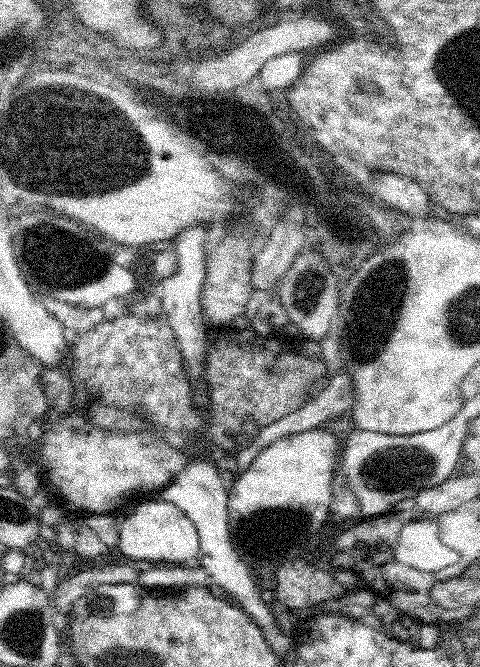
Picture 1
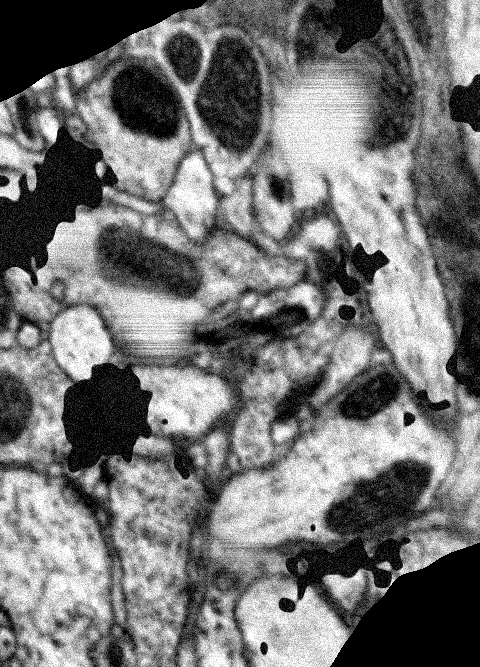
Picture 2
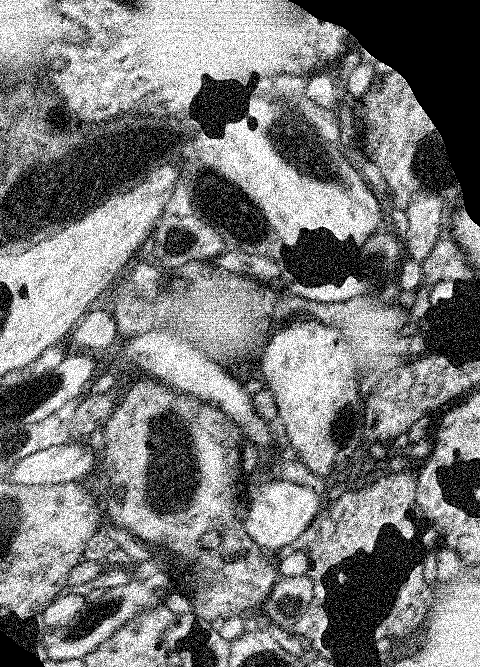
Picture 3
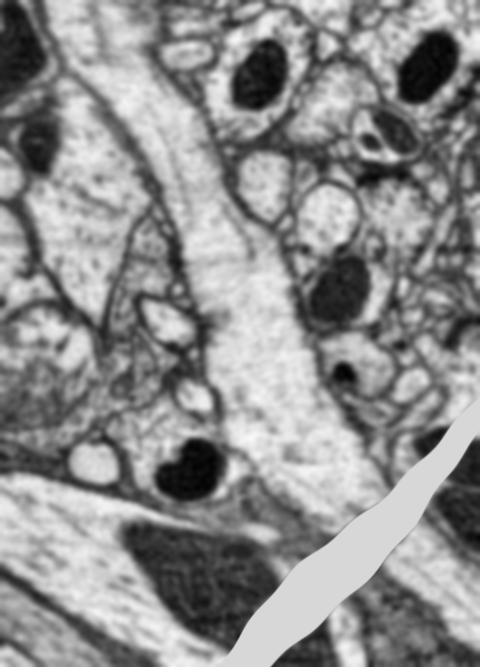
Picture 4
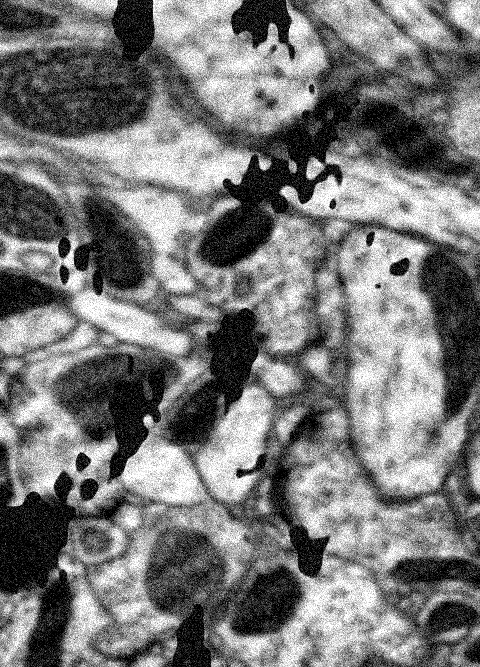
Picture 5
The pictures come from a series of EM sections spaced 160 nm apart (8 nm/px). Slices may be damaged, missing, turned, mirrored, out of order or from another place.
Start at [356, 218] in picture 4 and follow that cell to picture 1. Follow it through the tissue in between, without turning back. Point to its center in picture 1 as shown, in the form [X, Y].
[159, 531]

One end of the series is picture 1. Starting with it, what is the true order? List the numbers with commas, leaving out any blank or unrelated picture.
1, 3, 2, 5, 4

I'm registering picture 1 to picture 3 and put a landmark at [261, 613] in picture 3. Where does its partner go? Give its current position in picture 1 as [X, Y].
[60, 587]

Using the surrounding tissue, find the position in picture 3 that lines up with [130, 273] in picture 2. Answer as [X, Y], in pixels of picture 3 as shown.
[187, 487]

